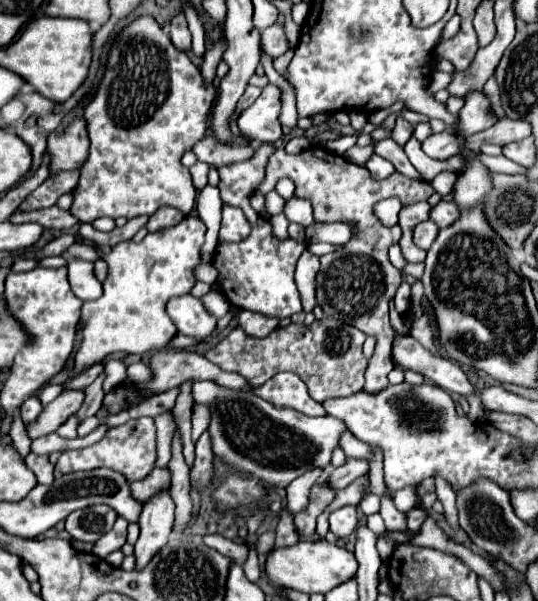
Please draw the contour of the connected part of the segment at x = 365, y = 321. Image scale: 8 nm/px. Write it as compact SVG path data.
M309 147L299 155L289 155L283 149L277 149L267 163L267 177L257 189L259 193L273 191L275 183L281 177L289 177L295 183L295 197L309 199L313 203L315 221L319 223L347 223L353 227L351 239L341 245L341 249L321 257L321 269L317 275L317 303L325 315L337 317L339 321L351 323L361 329L365 335L377 339L375 355L369 359L365 371L365 391L377 393L389 385L389 371L393 369L391 347L395 339L395 329L389 323L389 301L395 297L397 287L401 285L401 271L395 269L387 257L387 249L401 239L401 227L385 227L373 213L375 203L387 197L399 197L403 205L413 205L427 201L433 193L431 183L417 181L409 177L389 177L375 181L367 167L351 163L329 151L327 147Z

